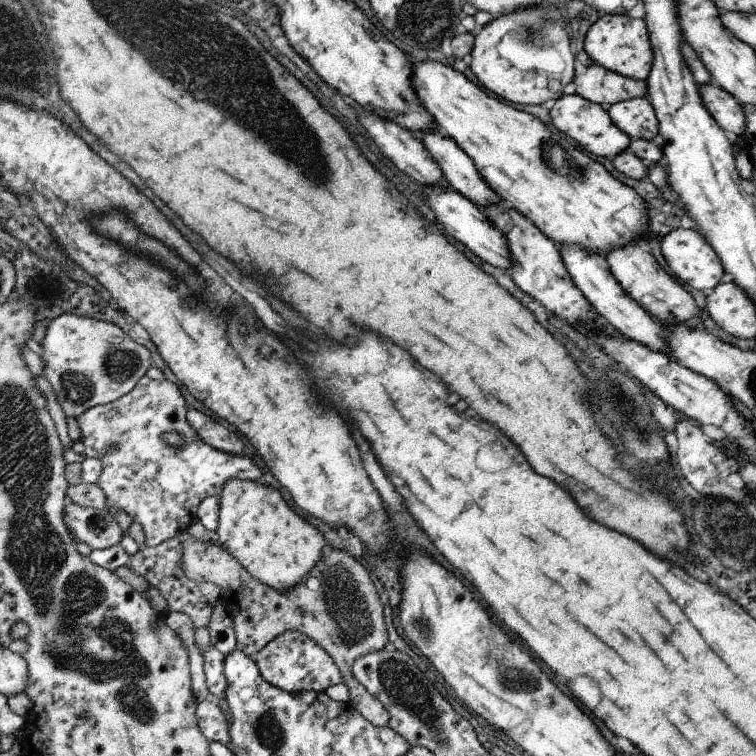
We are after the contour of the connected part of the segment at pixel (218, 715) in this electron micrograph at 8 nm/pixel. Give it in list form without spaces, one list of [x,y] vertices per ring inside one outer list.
[[[208,699],[197,703],[196,716],[198,716],[200,732],[206,736],[208,741],[219,742],[228,746],[230,724],[216,703],[212,703]]]

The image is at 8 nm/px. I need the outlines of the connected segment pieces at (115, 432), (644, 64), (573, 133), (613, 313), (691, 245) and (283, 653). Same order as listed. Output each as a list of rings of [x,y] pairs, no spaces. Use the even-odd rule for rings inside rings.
[[[142,377],[140,383],[120,399],[108,404],[89,408],[76,417],[81,430],[85,457],[98,458],[102,462],[102,474],[97,484],[105,491],[106,508],[124,510],[134,522],[142,525],[146,540],[144,547],[156,547],[161,542],[174,538],[180,530],[187,528],[197,519],[199,504],[206,497],[220,497],[222,486],[230,478],[256,481],[265,474],[260,472],[253,460],[246,454],[228,454],[206,444],[187,419],[186,400],[178,385],[172,381]],[[166,432],[178,432],[182,436],[182,448],[174,448],[164,442]]]
[[[606,14],[600,17],[586,33],[583,42],[586,54],[597,65],[634,80],[648,81],[654,52],[644,19],[630,18],[626,14]]]
[[[563,94],[559,99],[556,99],[556,104],[549,111],[552,124],[562,134],[566,134],[574,142],[578,142],[590,154],[613,159],[615,156],[622,154],[630,146],[630,136],[615,126],[607,112],[607,107],[590,102],[579,94]]]
[[[564,244],[558,246],[560,248],[560,256],[564,260],[564,266],[566,266],[572,282],[576,284],[576,288],[584,294],[584,298],[592,304],[592,308],[605,321],[618,332],[621,332],[627,339],[635,340],[638,344],[650,348],[652,352],[664,352],[664,354],[668,355],[666,342],[662,338],[662,330],[664,330],[665,324],[646,312],[627,292],[624,292],[620,283],[610,272],[610,267],[605,256],[588,252],[584,248],[576,246],[576,244],[574,246],[564,246]]]
[[[680,226],[670,234],[666,234],[662,238],[660,246],[662,256],[668,262],[672,275],[684,286],[710,293],[720,284],[725,273],[722,262],[718,258],[718,254],[714,252],[714,248],[704,240],[704,236],[696,228],[684,229]]]
[[[284,632],[276,636],[254,656],[256,666],[268,683],[287,692],[316,691],[325,692],[331,686],[343,682],[342,674],[330,655],[300,632]]]

